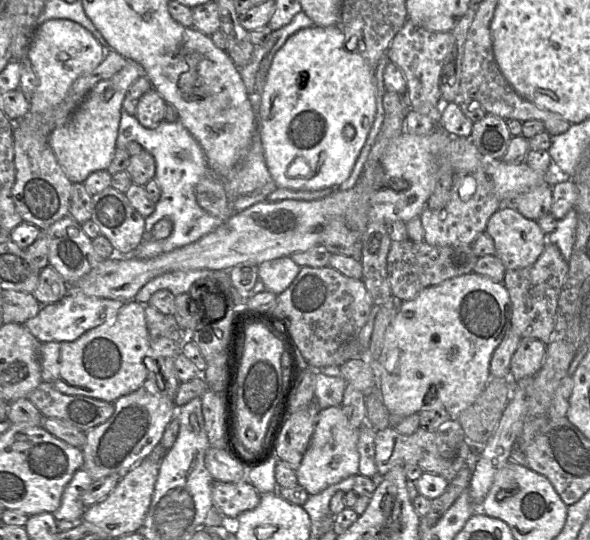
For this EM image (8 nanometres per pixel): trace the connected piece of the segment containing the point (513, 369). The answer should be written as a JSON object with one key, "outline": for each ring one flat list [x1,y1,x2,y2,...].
{"outline":[[522,338,510,361,509,376,513,382,535,376,545,358,546,345,538,339]]}

